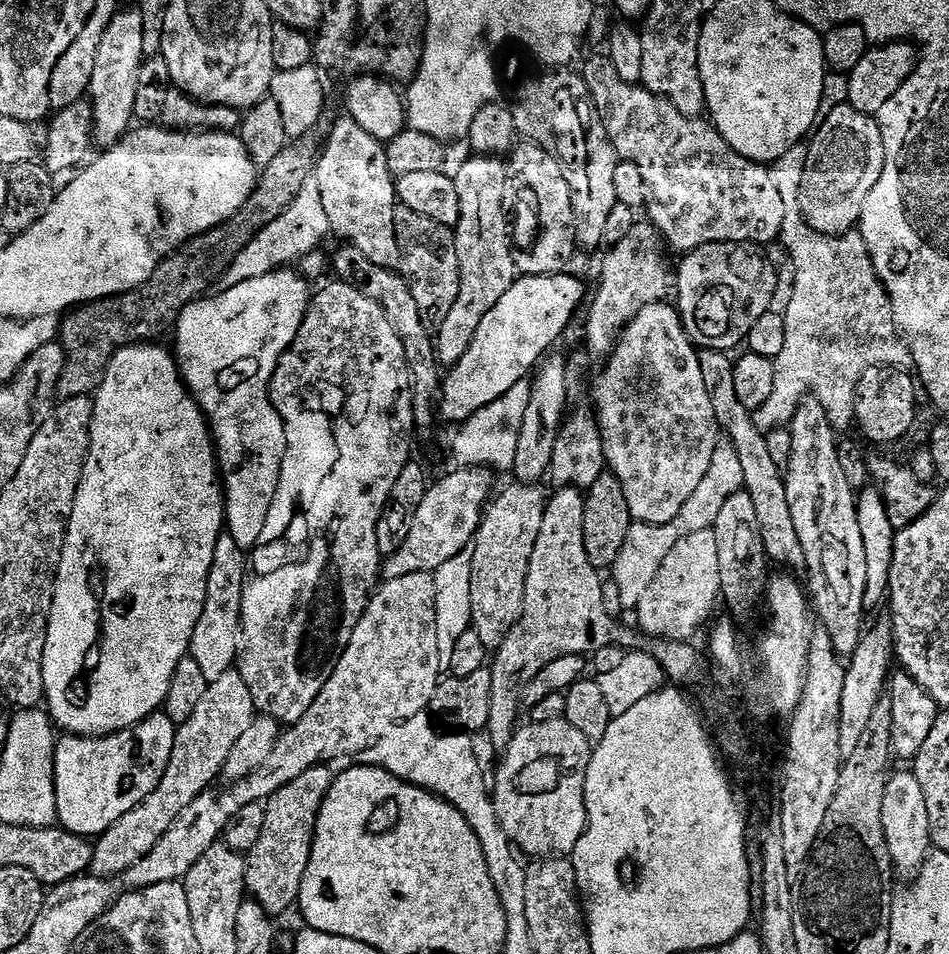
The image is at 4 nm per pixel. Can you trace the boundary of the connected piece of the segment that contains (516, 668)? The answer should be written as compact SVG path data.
M557 487L556 493L547 497L542 518L542 530L538 530L538 542L534 542L534 554L528 559L526 574L526 594L524 609L520 620L506 634L500 648L495 649L494 659L490 664L492 681L490 682L490 722L486 736L498 750L504 750L516 734L520 720L520 704L525 703L524 691L558 658L567 656L584 656L602 650L611 644L619 644L625 650L636 650L641 647L641 633L635 627L623 628L616 624L614 617L608 613L608 604L604 601L604 584L600 581L601 573L590 562L586 554L586 538L582 526L586 523L584 509L585 493L578 488Z

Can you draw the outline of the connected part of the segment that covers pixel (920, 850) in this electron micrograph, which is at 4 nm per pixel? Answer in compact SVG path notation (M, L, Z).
M915 771L900 772L897 776L896 773L889 775L882 798L882 830L886 834L895 871L909 874L920 872L933 843L930 814L926 814L926 794L922 794L922 786L918 786Z

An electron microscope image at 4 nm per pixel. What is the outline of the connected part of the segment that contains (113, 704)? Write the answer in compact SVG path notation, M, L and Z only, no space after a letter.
M145 342L118 350L92 401L90 450L66 530L42 662L46 711L57 729L64 728L60 730L74 736L110 736L123 728L133 728L146 717L153 716L163 709L164 699L170 694L174 670L178 670L178 662L182 662L189 655L198 618L202 618L202 610L206 606L208 575L210 566L214 566L214 546L218 546L218 538L226 532L226 497L220 475L220 462L216 458L216 441L212 439L208 417L188 391L175 355L169 349L167 352L164 348L156 347L160 346Z

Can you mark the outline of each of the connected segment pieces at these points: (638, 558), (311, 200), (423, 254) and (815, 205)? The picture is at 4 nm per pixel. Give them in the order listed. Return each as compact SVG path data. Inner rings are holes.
M721 439L714 450L714 459L710 461L710 470L706 470L706 478L702 478L698 490L690 494L678 518L665 524L634 522L630 526L630 534L626 534L626 543L622 545L622 554L618 554L618 562L610 569L610 575L616 579L616 596L620 599L621 606L636 610L646 590L655 582L655 576L670 550L687 535L711 529L715 518L721 513L722 506L729 501L731 495L743 488L742 461L738 458L736 447L731 440Z
M314 186L304 189L304 193L294 201L290 210L282 218L270 222L246 250L231 257L228 269L224 272L224 288L233 288L242 282L250 282L250 278L262 278L266 274L295 265L321 247L320 243L330 236L326 206L322 206L320 192ZM293 263L293 264L292 264Z
M403 206L397 207L394 214L394 230L398 238L402 275L408 281L410 294L414 294L414 302L418 302L424 323L438 326L446 322L460 293L455 231L442 226L442 222L434 222L434 218L426 218L426 214L414 214L414 210Z
M848 103L838 106L838 110L830 110L830 114L821 119L811 133L806 166L800 179L800 205L809 226L823 236L845 236L853 231L859 225L866 198L870 198L870 190L874 190L878 178L882 178L885 162L884 139L876 116L862 114Z

